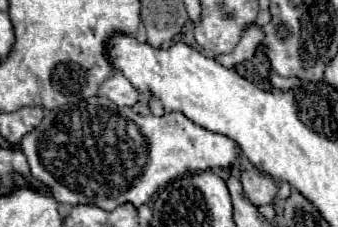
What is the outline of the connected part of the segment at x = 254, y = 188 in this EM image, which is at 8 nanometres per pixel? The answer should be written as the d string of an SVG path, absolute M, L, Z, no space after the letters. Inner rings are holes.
M241 171L241 183L243 183L245 195L253 205L273 203L279 191L277 181L261 171Z

